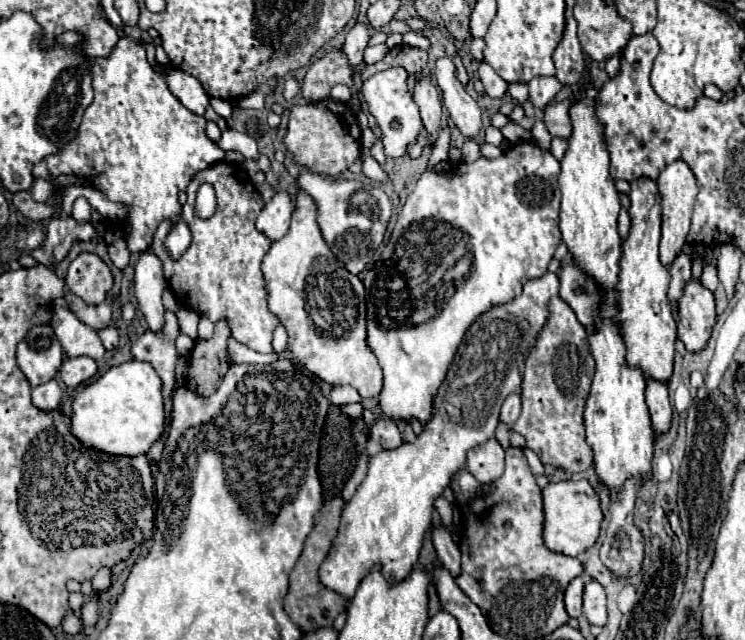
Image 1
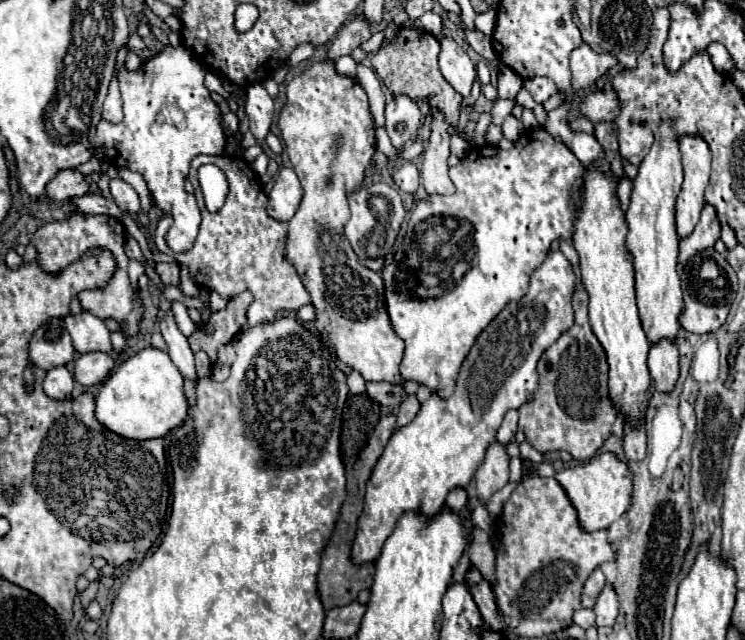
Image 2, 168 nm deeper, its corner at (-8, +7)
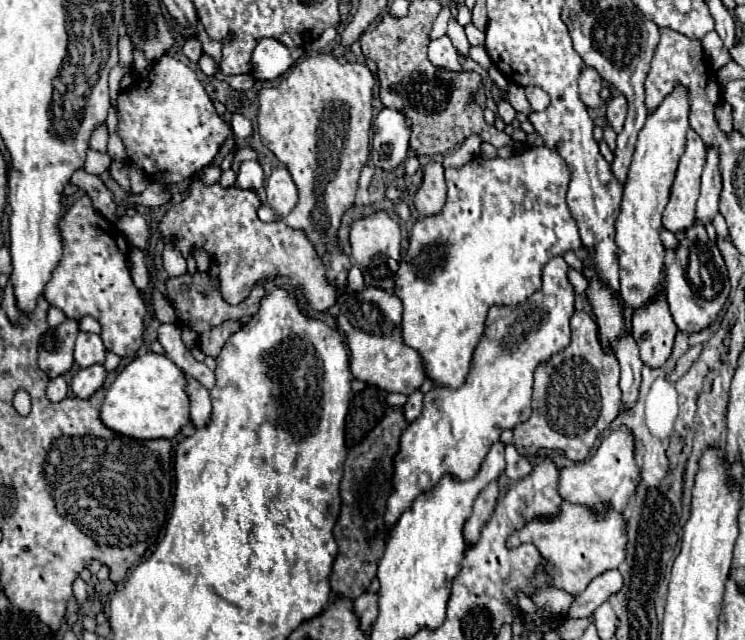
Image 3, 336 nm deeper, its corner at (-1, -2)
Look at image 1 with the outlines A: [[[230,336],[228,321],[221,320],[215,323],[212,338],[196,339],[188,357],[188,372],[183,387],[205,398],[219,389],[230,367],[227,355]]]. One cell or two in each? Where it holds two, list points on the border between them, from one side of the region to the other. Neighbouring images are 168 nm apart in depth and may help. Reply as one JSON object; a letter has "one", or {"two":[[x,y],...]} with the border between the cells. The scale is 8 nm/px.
{"A":"one"}

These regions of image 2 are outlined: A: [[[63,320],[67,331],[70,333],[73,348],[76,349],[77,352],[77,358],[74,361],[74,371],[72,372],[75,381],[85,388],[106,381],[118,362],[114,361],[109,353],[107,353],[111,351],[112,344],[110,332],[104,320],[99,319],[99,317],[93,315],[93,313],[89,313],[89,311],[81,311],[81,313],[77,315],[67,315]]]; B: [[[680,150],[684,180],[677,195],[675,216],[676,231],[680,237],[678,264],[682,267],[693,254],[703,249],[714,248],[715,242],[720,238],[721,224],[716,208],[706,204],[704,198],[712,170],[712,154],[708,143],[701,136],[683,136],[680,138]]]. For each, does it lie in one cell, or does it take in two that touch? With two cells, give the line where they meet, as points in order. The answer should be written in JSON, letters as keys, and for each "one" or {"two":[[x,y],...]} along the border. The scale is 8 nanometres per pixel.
{"A":{"two":[[106,352],[95,350],[77,355]]},"B":{"two":[[706,204],[701,209],[698,221],[692,230],[680,238]]}}

